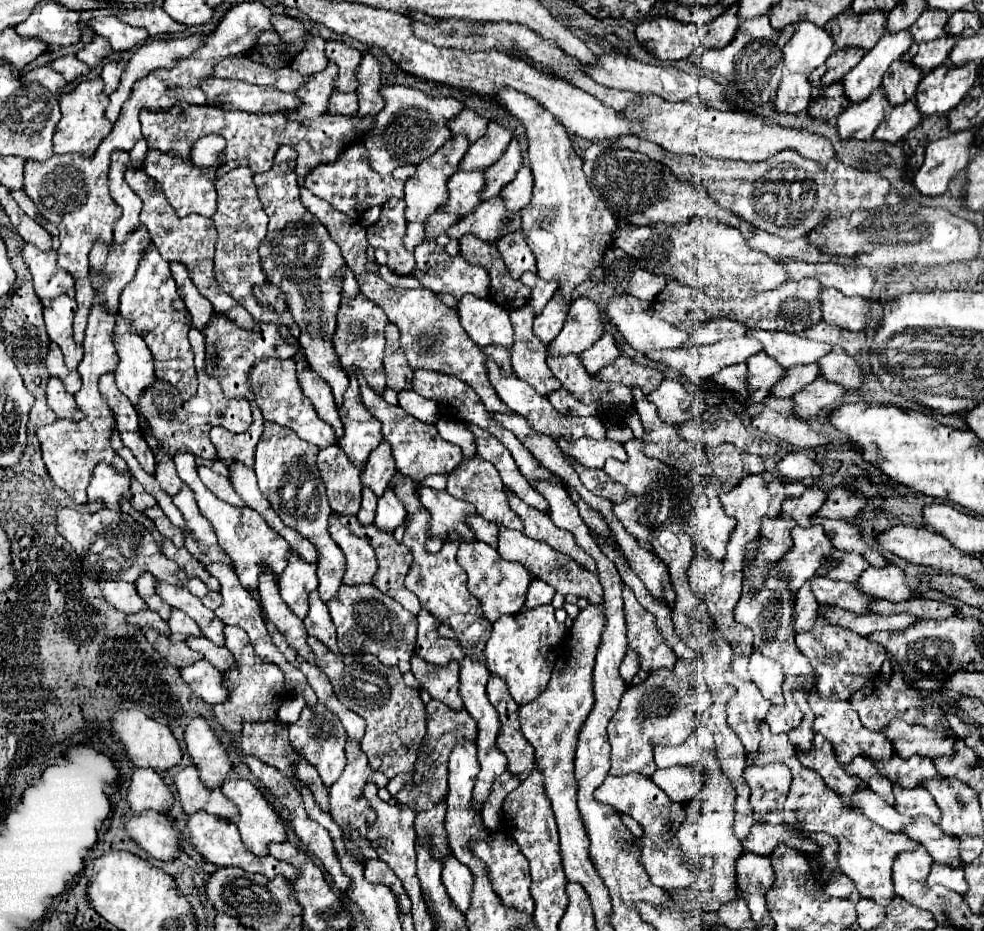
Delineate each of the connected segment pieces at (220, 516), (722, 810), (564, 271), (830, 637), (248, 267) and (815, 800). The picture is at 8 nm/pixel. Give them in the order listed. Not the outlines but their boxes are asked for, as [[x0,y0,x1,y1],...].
[[173,452,293,592],[655,726,743,910],[497,86,617,298],[795,618,887,700],[211,166,305,356],[749,722,919,906]]

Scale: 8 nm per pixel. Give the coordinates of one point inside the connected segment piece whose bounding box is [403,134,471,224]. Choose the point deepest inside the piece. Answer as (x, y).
(426, 192)

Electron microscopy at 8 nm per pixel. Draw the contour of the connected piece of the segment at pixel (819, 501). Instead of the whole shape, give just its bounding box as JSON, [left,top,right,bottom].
[783,484,827,526]

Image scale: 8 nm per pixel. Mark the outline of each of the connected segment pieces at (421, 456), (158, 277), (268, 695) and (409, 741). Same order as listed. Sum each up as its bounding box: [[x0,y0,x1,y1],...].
[[357,376,463,482],[119,244,197,398],[213,626,285,732],[307,636,427,778]]

